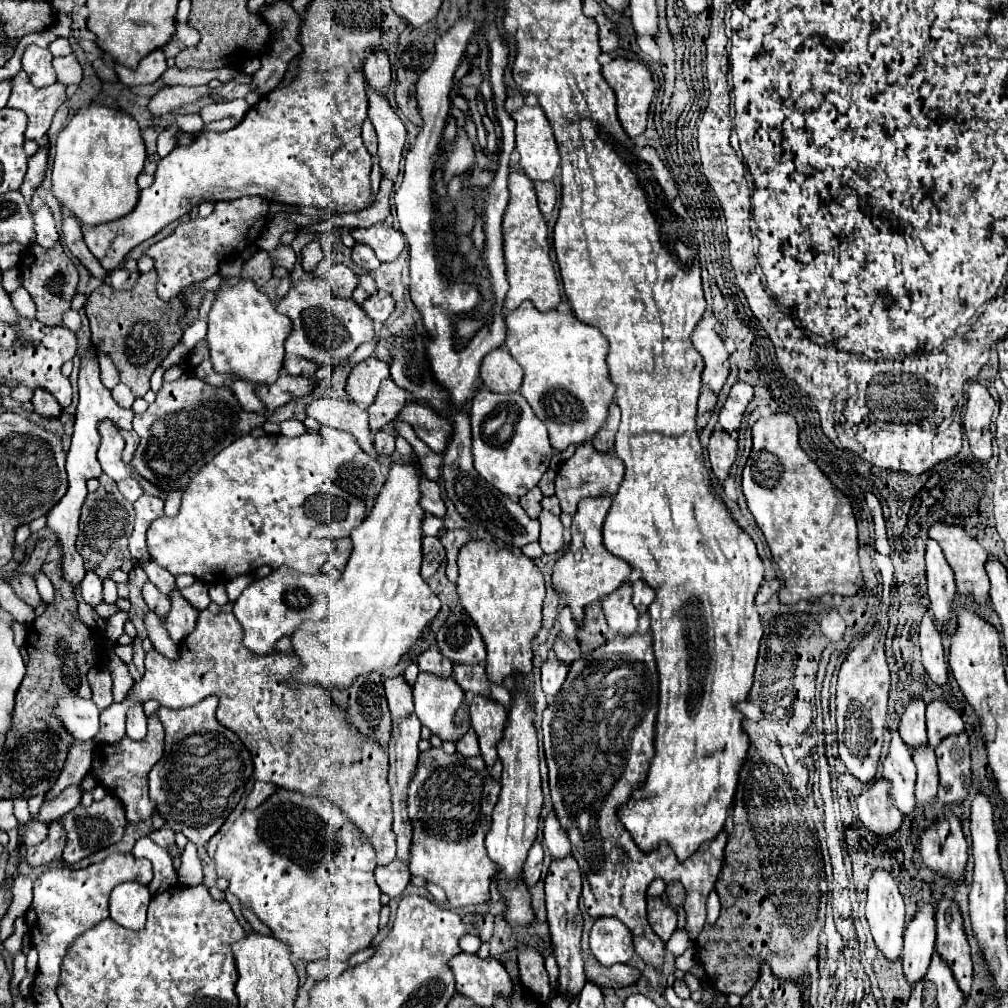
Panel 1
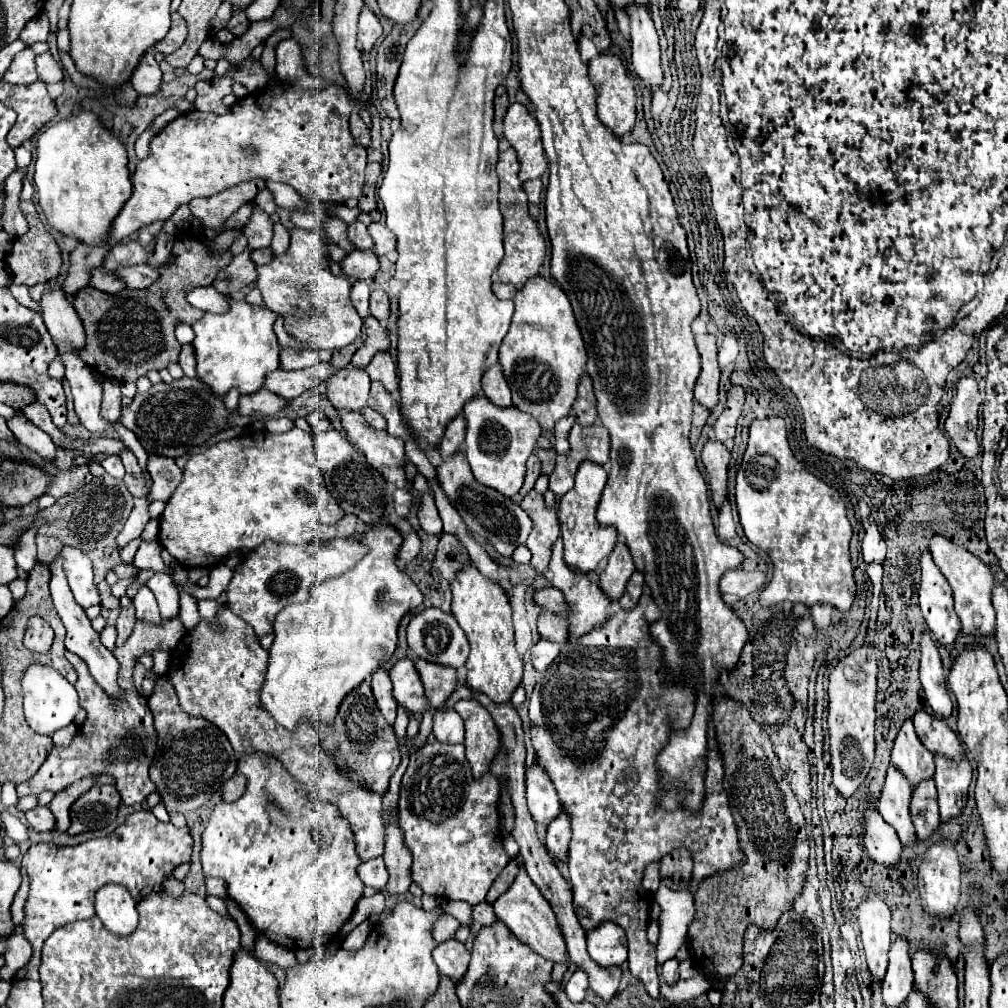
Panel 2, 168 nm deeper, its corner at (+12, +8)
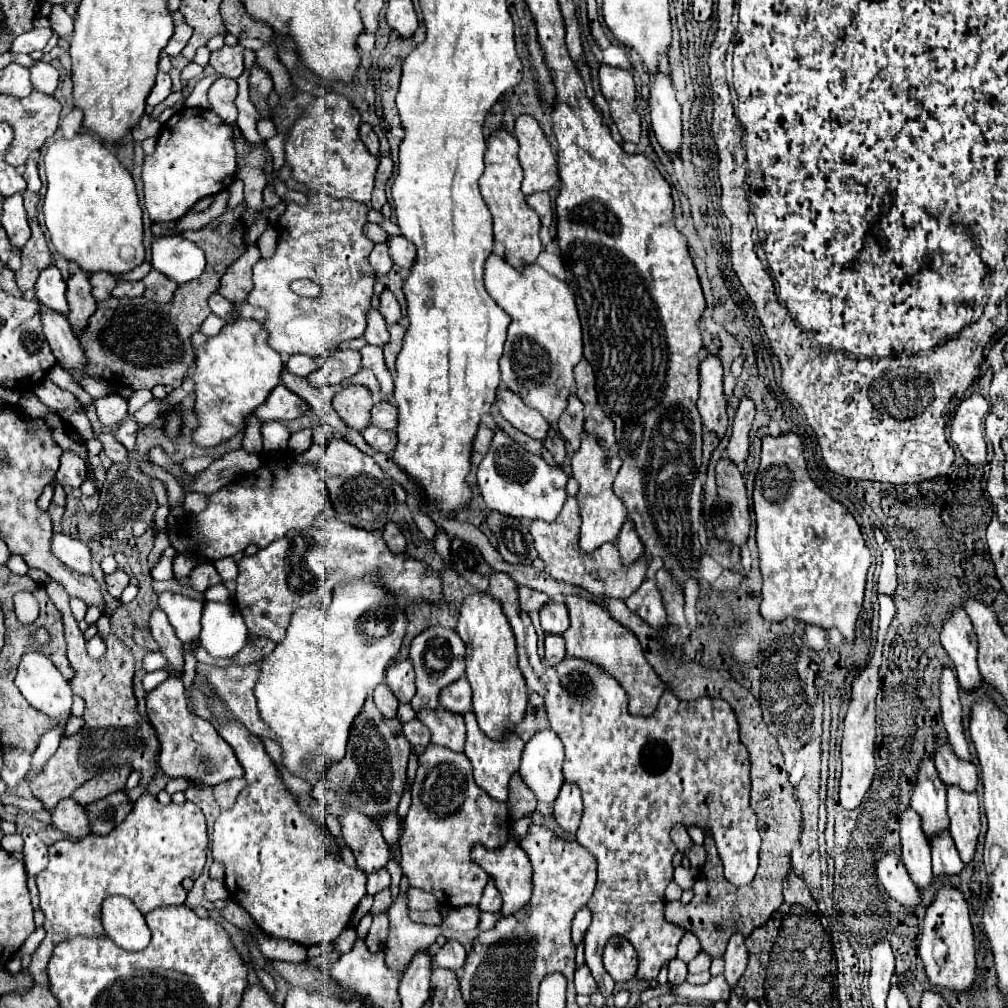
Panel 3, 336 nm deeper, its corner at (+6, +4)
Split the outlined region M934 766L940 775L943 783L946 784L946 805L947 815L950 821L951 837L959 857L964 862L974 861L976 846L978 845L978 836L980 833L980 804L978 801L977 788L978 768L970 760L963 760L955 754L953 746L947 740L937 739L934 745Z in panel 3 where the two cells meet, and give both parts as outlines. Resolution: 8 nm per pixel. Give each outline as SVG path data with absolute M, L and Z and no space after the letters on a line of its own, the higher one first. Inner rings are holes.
M937 739L932 758L937 773L946 786L960 786L969 792L976 790L978 768L972 761L959 758L949 741Z
M946 786L947 815L951 837L959 857L964 862L974 861L980 833L980 804L977 792L966 791L960 786Z

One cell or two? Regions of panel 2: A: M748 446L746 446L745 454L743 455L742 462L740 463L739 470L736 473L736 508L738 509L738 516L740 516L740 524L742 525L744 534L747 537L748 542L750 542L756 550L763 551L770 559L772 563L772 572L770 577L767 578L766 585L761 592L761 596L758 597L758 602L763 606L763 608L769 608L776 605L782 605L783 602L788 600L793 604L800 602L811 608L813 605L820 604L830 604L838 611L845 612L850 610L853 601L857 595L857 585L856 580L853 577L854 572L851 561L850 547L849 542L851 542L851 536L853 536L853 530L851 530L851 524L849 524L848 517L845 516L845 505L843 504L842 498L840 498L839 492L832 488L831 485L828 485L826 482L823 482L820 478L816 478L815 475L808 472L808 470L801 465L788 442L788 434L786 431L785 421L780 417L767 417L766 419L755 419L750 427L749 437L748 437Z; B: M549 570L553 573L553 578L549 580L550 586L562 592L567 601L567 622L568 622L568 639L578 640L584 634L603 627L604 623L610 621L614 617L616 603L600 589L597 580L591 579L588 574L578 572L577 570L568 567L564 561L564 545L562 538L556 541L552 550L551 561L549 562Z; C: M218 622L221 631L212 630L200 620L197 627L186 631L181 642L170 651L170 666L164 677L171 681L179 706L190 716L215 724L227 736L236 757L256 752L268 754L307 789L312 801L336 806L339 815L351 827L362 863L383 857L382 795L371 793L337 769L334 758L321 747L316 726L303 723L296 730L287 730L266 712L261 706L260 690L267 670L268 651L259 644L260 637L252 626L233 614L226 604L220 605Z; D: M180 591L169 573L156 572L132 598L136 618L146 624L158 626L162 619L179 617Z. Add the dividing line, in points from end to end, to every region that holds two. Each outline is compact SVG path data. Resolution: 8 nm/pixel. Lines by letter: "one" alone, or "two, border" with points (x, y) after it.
A: one
B: one
C: one
D: two, border (146, 584), (156, 599), (158, 612), (162, 618)

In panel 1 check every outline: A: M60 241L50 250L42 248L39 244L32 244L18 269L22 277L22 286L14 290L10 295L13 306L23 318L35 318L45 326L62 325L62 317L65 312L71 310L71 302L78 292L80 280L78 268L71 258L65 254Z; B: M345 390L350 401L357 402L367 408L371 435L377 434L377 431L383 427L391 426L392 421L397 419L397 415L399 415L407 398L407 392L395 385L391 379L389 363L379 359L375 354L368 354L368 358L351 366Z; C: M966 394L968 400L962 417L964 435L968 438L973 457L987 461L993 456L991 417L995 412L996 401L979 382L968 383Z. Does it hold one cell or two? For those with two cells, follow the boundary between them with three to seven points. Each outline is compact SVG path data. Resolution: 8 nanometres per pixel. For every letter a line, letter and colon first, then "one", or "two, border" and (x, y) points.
A: two, border (22, 285), (35, 304), (35, 317)
B: two, border (389, 377), (387, 376), (380, 383), (374, 399), (366, 407)
C: one

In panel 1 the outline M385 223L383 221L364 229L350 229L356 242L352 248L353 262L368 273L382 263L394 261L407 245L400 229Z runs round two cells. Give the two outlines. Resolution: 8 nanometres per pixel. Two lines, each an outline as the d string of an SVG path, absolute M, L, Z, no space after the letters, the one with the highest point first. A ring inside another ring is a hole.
M383 221L364 229L350 229L355 242L371 247L381 263L394 261L407 245L400 229L385 223Z
M355 243L352 248L353 262L368 273L379 268L381 261L377 259L373 249L366 244Z

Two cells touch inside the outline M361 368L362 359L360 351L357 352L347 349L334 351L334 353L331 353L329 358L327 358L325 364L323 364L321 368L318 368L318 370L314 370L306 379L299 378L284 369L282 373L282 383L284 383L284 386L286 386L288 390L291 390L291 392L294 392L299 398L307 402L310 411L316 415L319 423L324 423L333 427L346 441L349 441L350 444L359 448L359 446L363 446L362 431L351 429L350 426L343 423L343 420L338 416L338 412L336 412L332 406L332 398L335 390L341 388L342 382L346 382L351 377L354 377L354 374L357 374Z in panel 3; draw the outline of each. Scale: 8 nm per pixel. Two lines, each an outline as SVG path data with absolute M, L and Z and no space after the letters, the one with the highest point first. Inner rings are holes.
M342 350L331 353L325 364L314 370L306 378L308 385L314 388L341 388L342 382L348 381L362 368L360 351Z
M286 369L282 373L282 383L288 390L294 392L307 402L310 411L316 415L319 423L327 424L337 430L346 441L349 441L353 446L363 446L362 431L351 429L350 426L345 425L343 420L338 416L338 412L332 406L332 398L336 388L321 387L314 388L308 385L306 379L299 378L287 372Z

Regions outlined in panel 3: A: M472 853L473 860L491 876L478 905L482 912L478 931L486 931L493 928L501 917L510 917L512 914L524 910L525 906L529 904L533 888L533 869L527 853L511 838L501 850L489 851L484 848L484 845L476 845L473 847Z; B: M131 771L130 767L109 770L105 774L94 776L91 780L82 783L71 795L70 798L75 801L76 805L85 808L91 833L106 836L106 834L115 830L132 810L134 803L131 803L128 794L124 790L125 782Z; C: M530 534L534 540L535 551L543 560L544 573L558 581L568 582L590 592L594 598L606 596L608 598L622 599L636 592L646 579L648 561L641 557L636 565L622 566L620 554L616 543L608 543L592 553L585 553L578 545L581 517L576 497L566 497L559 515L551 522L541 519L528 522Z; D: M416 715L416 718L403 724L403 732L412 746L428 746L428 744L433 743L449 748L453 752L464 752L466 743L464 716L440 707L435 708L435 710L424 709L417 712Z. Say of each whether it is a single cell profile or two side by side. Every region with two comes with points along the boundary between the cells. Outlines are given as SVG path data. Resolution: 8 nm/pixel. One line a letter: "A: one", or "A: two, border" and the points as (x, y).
A: two, border (491, 878), (501, 896), (502, 904), (497, 911), (482, 913)
B: two, border (123, 790), (112, 791), (103, 797), (94, 799), (84, 807)
C: one
D: two, border (416, 718), (429, 731), (431, 742)

